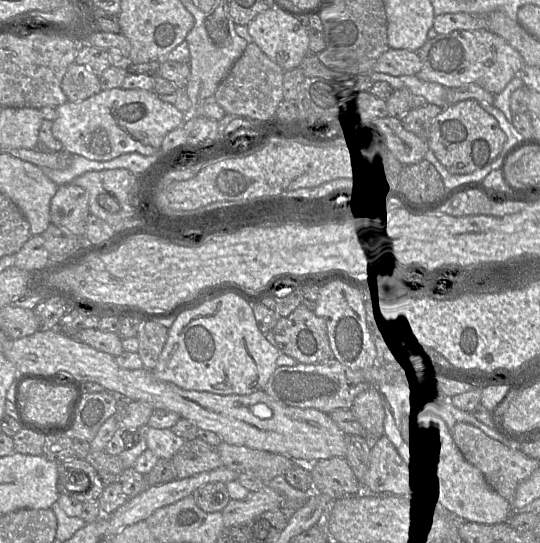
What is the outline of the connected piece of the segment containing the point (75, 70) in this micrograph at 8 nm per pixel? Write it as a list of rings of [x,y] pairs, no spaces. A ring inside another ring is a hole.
[[[72,63],[61,81],[68,102],[81,102],[101,92],[99,77],[85,65]]]

